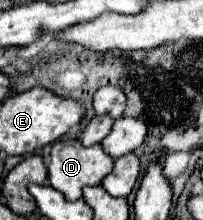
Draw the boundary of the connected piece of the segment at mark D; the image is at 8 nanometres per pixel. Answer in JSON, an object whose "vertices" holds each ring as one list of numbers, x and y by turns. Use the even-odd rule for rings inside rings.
{"vertices":[[66,140,66,142,56,142,52,146,50,154,50,164,48,164,48,182,52,188,64,194,66,200,78,200,82,198,82,188,84,186,96,186,102,182,106,174,112,172,114,160,100,148,100,144,84,148,78,140]]}

